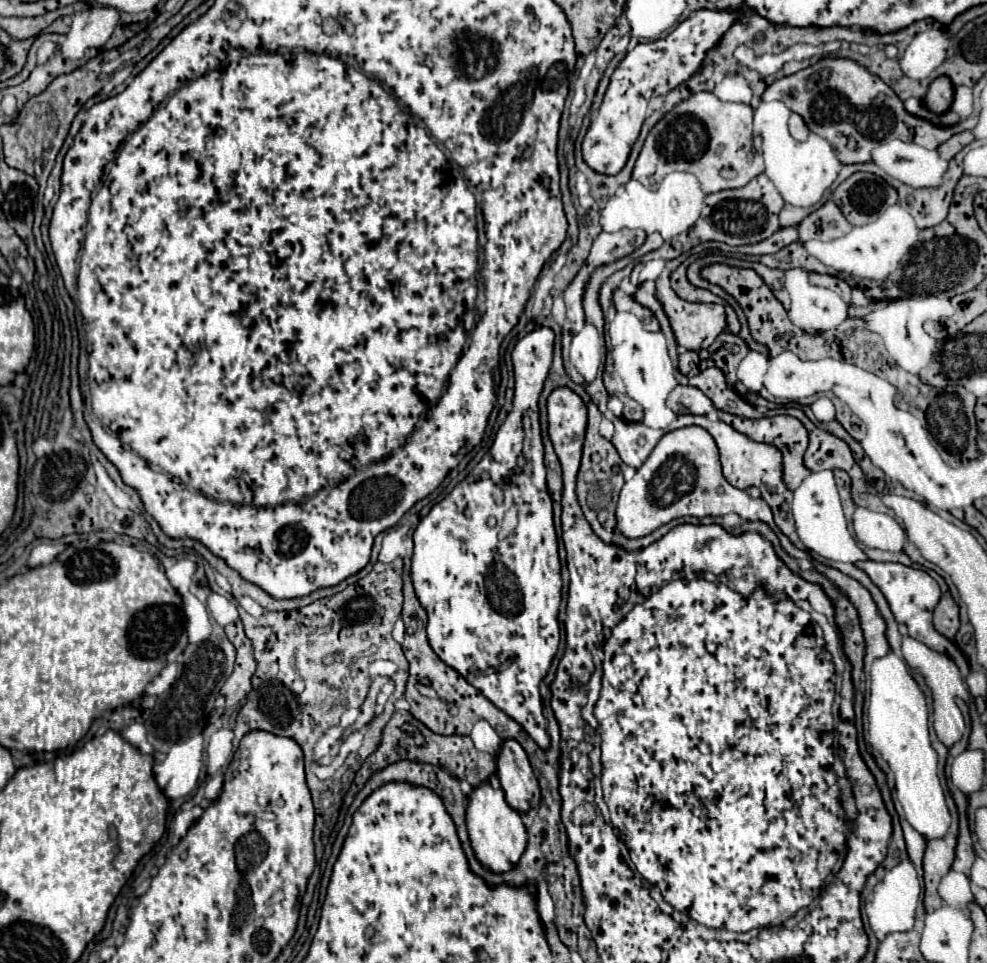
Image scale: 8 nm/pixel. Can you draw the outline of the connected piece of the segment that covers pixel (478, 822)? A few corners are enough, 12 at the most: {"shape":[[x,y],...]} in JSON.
{"shape":[[474,787],[466,825],[492,873],[518,865],[528,835],[504,791]]}

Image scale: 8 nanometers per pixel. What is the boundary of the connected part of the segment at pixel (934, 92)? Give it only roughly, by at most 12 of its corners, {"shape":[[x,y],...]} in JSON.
{"shape":[[948,77],[934,79],[924,99],[932,113],[942,115],[954,101]]}

